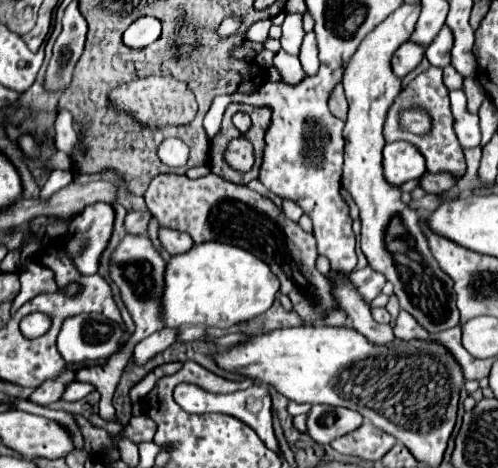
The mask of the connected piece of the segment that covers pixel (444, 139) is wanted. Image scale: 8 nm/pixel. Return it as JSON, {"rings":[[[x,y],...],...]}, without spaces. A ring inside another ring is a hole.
{"rings":[[[430,68],[426,72],[422,72],[416,80],[412,80],[404,90],[402,94],[398,96],[398,100],[392,104],[388,116],[386,116],[386,126],[384,126],[384,138],[386,142],[394,142],[394,140],[406,140],[406,142],[412,142],[424,156],[426,156],[426,168],[428,172],[436,174],[436,172],[450,172],[454,176],[460,176],[464,174],[466,170],[466,162],[464,162],[464,152],[462,152],[462,146],[458,144],[458,136],[454,134],[454,116],[452,116],[452,110],[450,110],[450,102],[448,102],[448,88],[444,86],[442,82],[442,70],[440,68]],[[408,108],[422,108],[430,120],[432,120],[432,126],[430,126],[430,132],[428,134],[412,134],[412,132],[404,132],[402,126],[400,126],[400,112],[408,110]]]}

